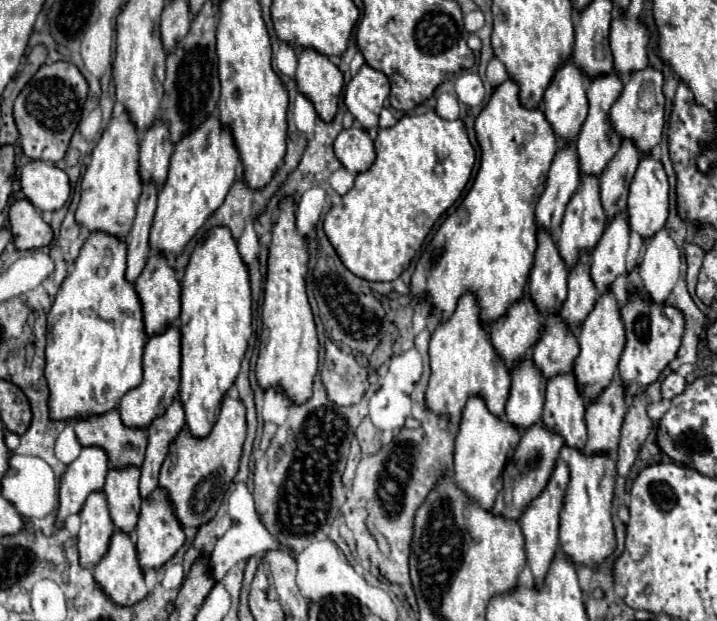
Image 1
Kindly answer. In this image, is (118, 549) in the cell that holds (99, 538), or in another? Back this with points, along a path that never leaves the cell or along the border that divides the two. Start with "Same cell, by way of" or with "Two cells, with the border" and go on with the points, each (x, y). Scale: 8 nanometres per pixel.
Two cells, with the border (91, 568), (106, 554), (115, 528)

